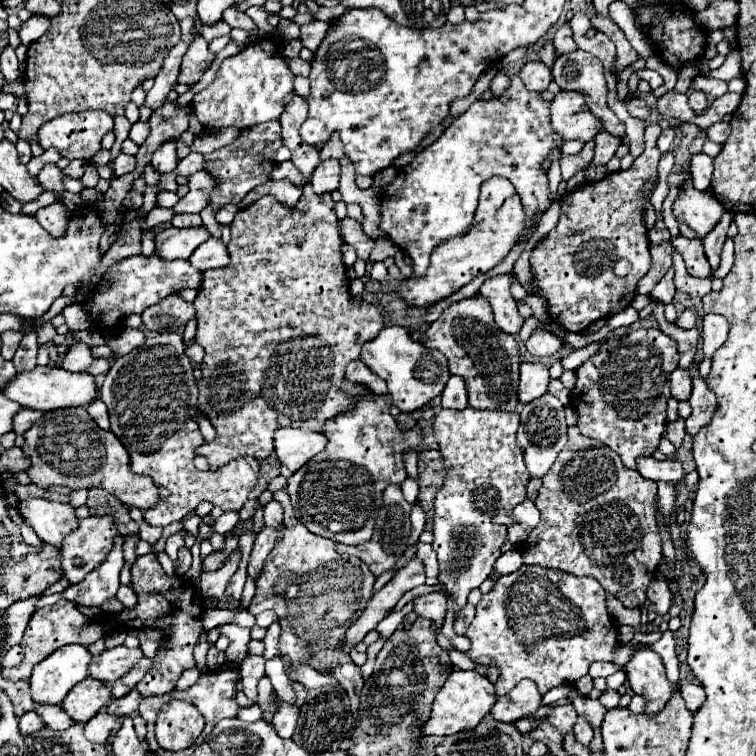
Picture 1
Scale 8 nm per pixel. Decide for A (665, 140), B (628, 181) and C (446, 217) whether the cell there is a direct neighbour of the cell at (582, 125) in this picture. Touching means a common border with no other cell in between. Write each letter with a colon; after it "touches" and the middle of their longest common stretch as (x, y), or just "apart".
A: apart
B: apart
C: touches (551, 124)

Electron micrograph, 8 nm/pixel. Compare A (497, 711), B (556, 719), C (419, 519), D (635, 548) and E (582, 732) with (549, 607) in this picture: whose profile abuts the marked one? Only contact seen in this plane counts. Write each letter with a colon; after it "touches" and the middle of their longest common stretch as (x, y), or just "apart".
A: touches (520, 681)
B: apart
C: apart
D: touches (568, 572)
E: apart

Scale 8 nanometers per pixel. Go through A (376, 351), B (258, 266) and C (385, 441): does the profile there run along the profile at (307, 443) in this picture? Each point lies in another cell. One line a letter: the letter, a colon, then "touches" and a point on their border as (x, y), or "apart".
A: apart
B: touches (273, 437)
C: touches (316, 453)

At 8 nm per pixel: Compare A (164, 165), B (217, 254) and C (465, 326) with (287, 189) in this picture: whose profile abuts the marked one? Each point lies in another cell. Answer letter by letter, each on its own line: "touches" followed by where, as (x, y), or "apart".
A: apart
B: apart
C: apart

